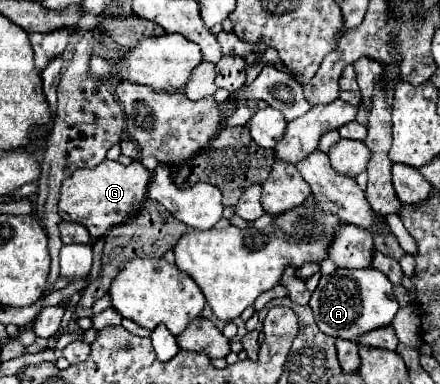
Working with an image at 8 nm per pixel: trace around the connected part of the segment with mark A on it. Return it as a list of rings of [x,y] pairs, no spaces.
[[[366,267],[322,277],[316,291],[312,293],[310,307],[314,311],[316,325],[322,333],[356,341],[362,333],[390,325],[398,311],[398,301],[394,297],[392,283],[386,279],[386,275],[372,267]]]

